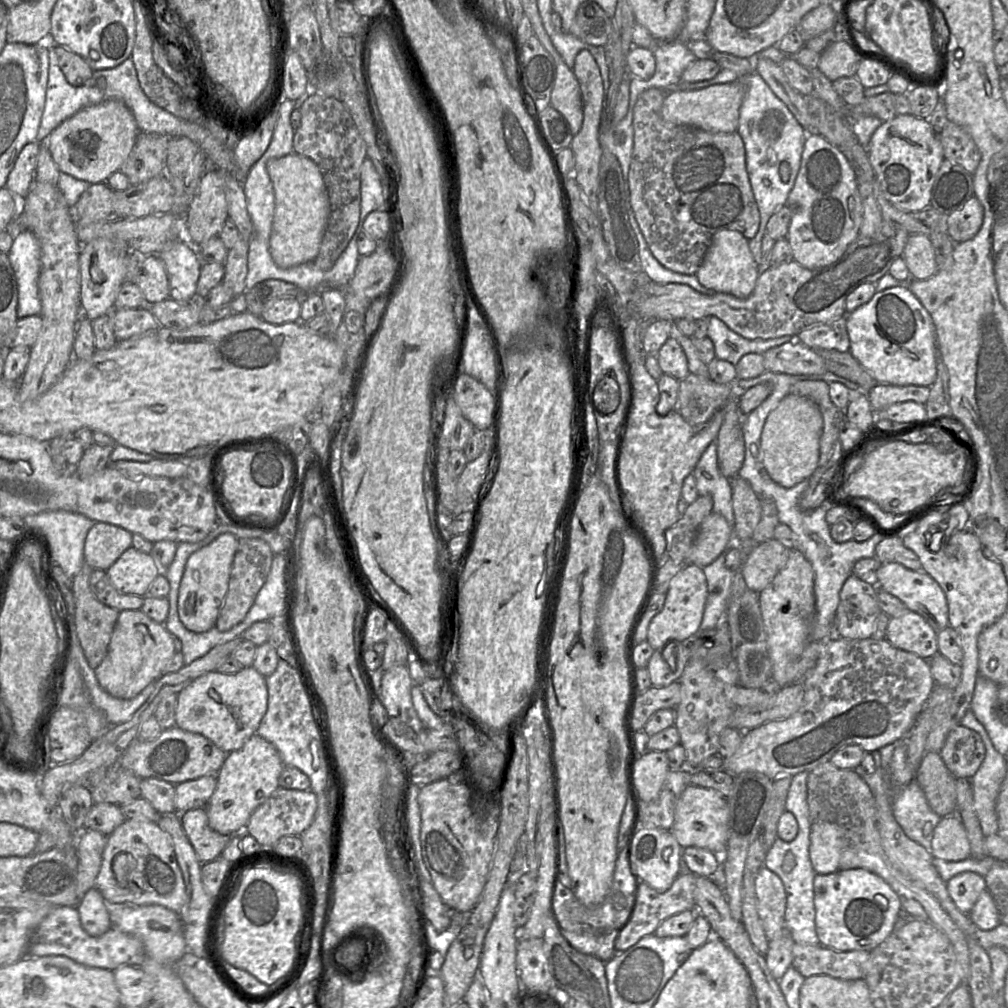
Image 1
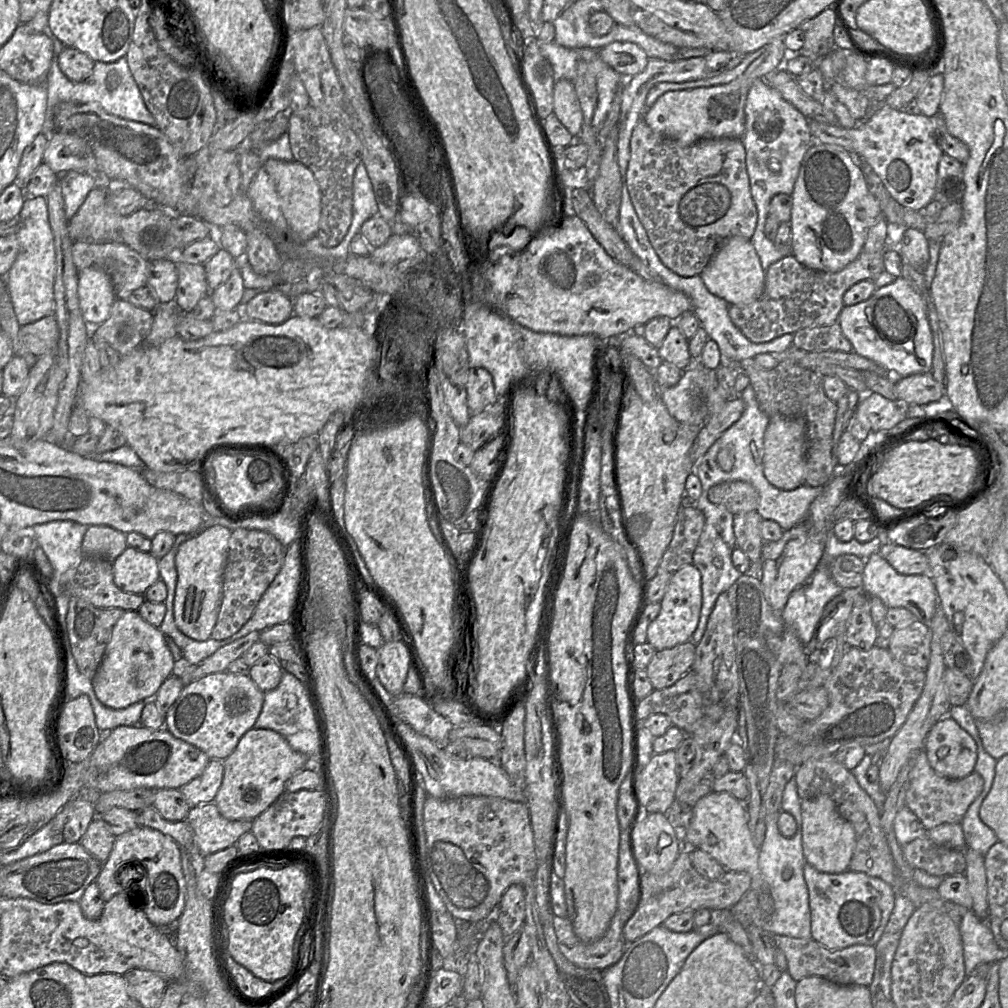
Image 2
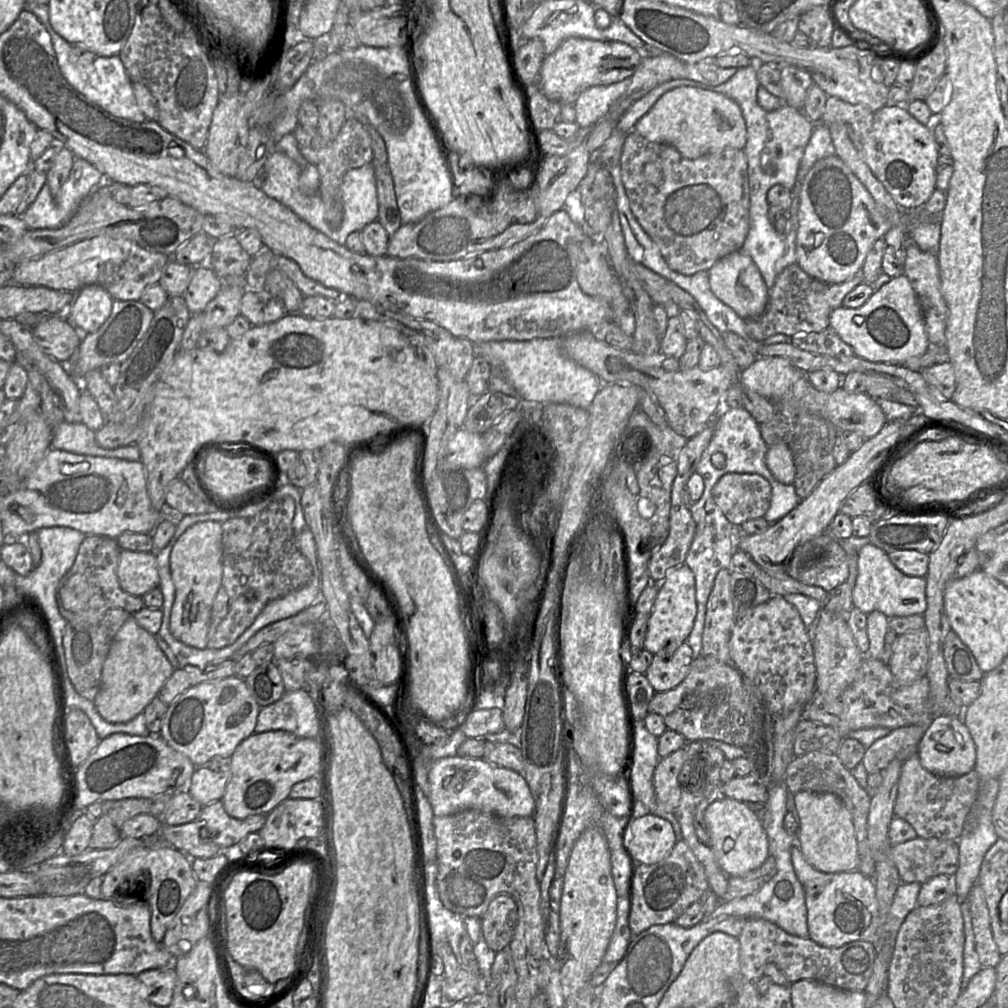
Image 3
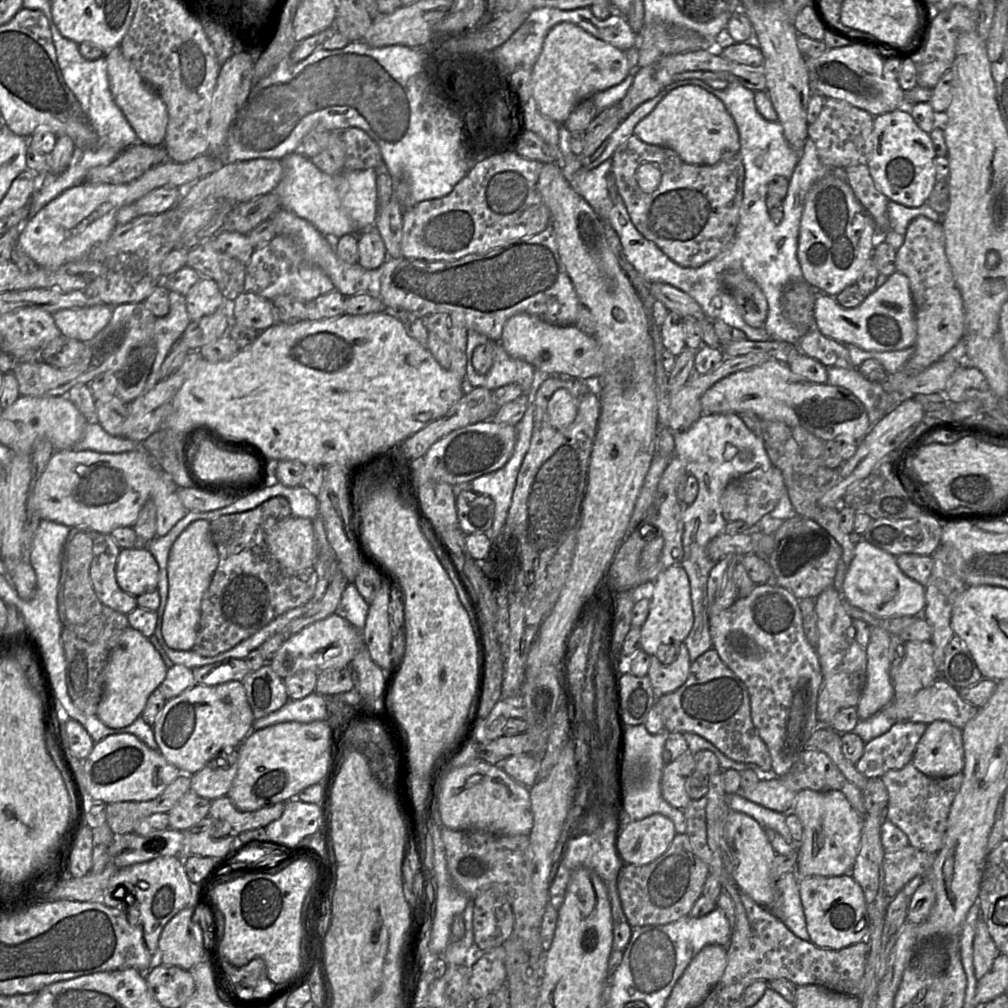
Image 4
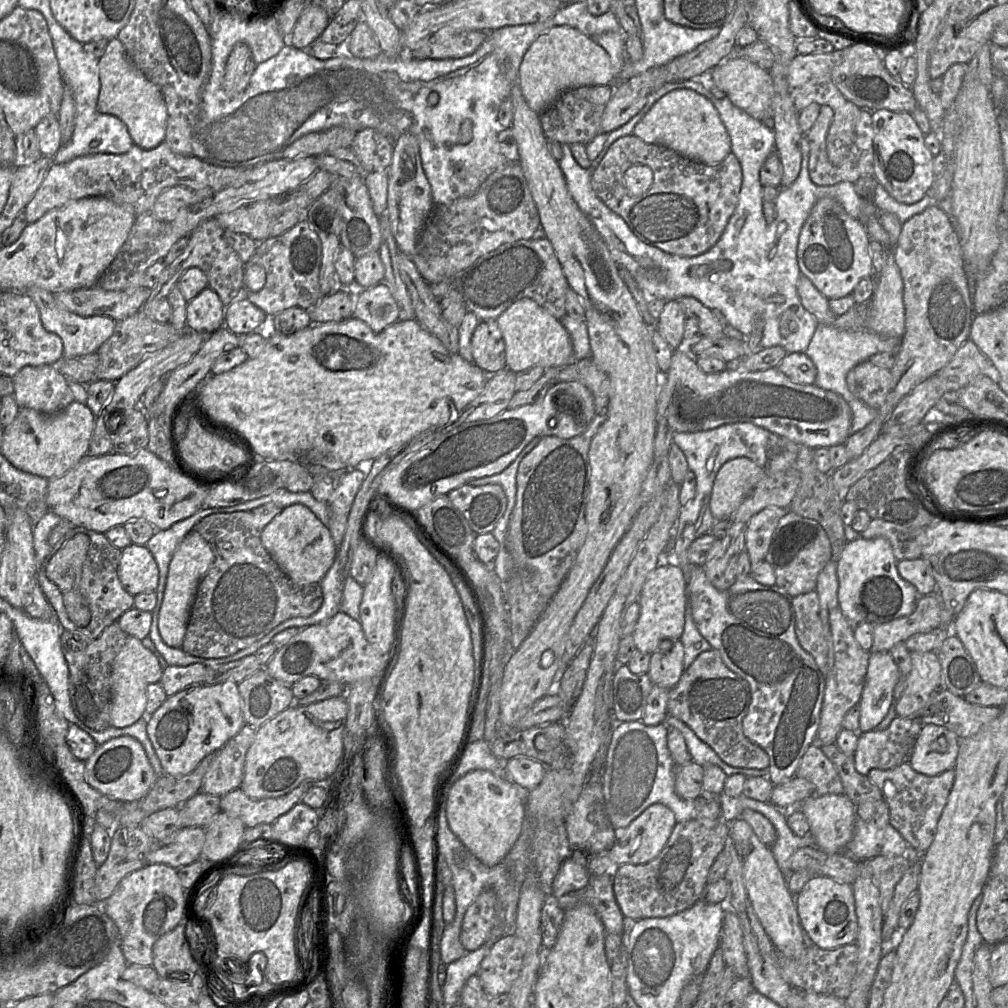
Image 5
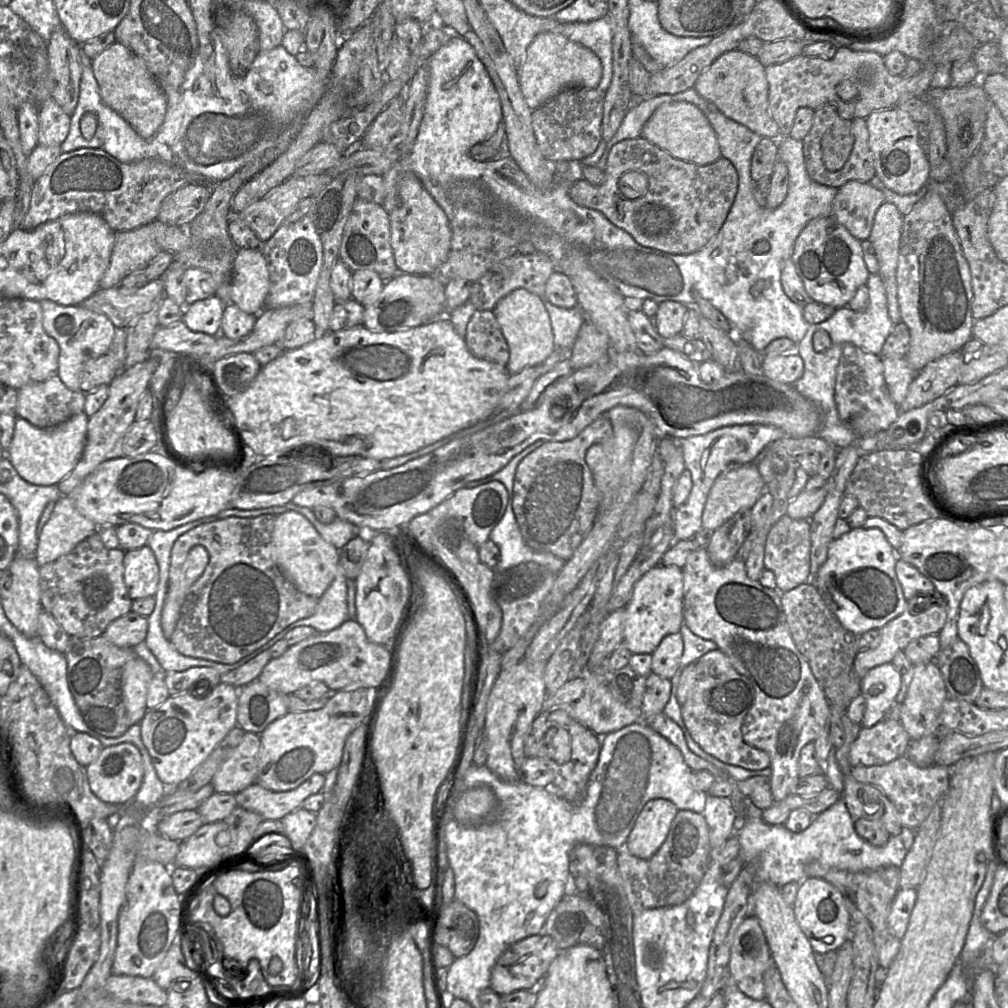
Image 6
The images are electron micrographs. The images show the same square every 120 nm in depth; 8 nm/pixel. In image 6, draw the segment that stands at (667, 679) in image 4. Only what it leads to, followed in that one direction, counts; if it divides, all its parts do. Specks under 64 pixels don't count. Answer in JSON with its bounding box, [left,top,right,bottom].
[651,632,684,679]

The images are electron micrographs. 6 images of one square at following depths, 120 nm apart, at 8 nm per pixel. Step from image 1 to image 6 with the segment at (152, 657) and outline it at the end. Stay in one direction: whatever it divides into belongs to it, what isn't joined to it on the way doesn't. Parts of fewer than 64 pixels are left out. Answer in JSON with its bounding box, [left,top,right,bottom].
[122,656,154,725]

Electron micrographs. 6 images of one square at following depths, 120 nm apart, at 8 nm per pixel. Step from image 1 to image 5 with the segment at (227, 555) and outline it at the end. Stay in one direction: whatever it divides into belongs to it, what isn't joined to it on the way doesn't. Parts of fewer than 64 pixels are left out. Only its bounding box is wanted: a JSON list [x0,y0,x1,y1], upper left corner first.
[159,529,214,648]

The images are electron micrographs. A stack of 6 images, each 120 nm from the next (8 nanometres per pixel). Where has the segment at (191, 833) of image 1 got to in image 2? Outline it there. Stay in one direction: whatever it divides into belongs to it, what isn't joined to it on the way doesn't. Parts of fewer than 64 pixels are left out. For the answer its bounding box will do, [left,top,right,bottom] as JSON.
[186,802,253,859]

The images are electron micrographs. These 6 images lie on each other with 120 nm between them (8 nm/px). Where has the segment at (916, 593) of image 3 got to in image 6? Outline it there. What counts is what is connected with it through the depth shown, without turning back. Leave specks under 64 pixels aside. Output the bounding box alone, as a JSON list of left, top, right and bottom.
[809,528,908,636]

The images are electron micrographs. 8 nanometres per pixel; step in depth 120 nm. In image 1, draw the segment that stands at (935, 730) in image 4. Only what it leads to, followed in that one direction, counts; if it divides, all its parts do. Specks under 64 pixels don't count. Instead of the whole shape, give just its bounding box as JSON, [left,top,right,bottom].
[939,724,985,779]

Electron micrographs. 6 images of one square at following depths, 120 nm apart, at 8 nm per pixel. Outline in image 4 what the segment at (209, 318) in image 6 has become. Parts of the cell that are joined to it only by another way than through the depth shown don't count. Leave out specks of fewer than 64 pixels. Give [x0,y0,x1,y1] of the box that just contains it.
[185,277,224,321]

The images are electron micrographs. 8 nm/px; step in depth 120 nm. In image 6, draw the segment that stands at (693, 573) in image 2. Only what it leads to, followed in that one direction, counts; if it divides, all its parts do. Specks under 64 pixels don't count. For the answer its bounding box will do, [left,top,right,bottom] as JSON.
[623,565,683,654]

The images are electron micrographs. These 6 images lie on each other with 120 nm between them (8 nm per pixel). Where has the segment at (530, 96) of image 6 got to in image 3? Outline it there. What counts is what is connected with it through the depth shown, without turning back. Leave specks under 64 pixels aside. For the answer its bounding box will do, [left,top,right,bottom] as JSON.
[538,37,641,105]

